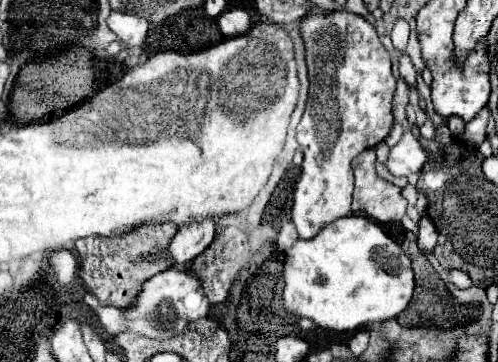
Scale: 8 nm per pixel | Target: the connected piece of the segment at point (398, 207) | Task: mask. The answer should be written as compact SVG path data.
M374 149L362 151L352 161L356 177L352 213L372 217L378 223L400 221L406 213L406 199L402 197L402 189L382 179L376 173L374 161L376 161Z

